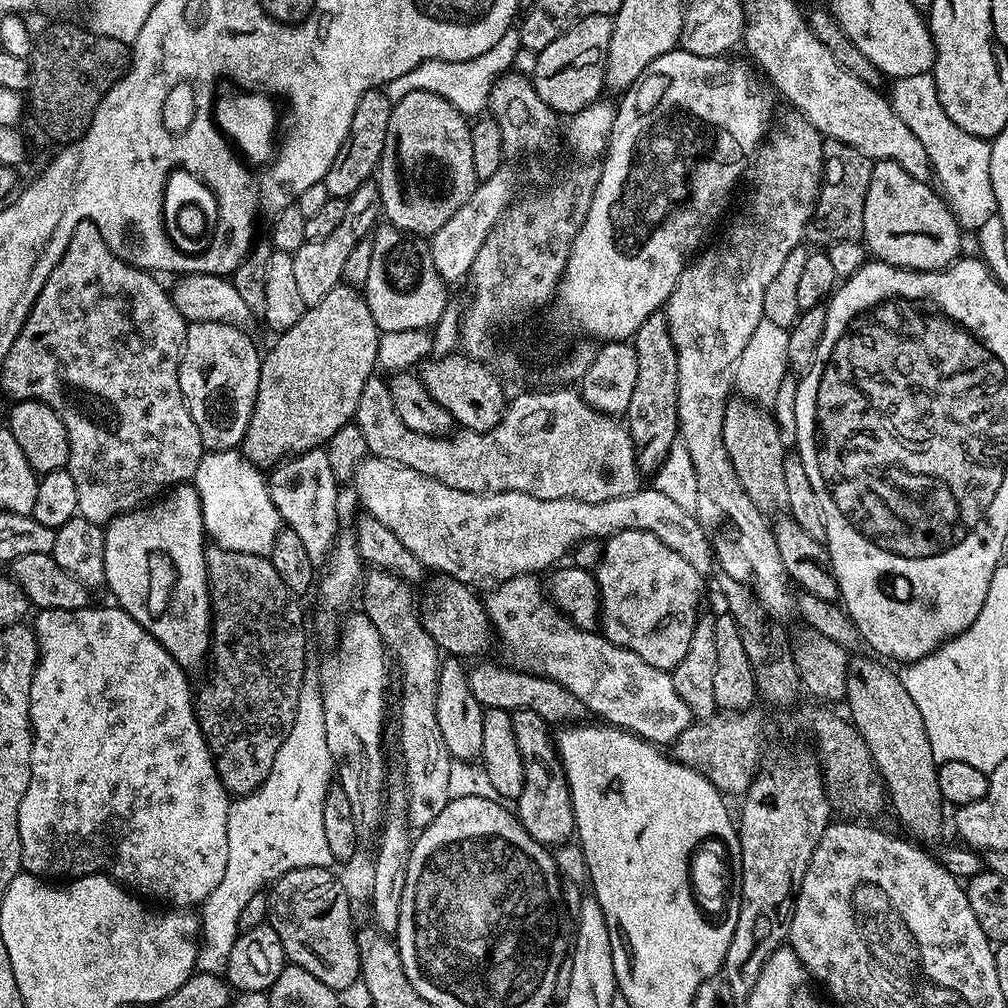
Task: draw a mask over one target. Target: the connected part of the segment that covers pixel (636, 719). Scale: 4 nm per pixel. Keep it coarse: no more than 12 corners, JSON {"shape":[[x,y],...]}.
{"shape":[[539,575],[483,597],[503,659],[657,746],[694,722],[671,671],[578,627]]}

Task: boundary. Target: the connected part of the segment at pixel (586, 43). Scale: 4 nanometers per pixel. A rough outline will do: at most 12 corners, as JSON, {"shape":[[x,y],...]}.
{"shape":[[611,16],[535,53],[538,98],[561,117],[605,91]]}

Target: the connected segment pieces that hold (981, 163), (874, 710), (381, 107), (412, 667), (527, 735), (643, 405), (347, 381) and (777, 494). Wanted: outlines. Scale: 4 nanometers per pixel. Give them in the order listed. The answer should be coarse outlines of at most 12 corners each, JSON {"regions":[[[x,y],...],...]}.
{"regions":[[[931,73],[893,81],[890,103],[927,151],[970,232],[997,215],[991,143],[942,108]],[[849,663],[847,715],[903,831],[944,832],[922,714],[887,663]],[[362,94],[350,134],[322,181],[329,197],[352,196],[377,175],[391,98]],[[372,570],[362,611],[400,659],[408,822],[452,799],[438,726],[442,653],[413,585]],[[512,713],[524,759],[514,811],[545,846],[573,839],[576,819],[549,721]],[[668,317],[634,337],[638,378],[626,413],[641,473],[678,438],[678,354]],[[339,284],[263,353],[245,458],[268,470],[355,419],[377,367]],[[724,405],[722,442],[756,507],[784,494],[784,450],[771,411]]]}

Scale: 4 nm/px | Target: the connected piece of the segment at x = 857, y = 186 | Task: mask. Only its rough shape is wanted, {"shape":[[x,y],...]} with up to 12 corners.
{"shape":[[825,139],[807,239],[859,241],[873,161]]}

